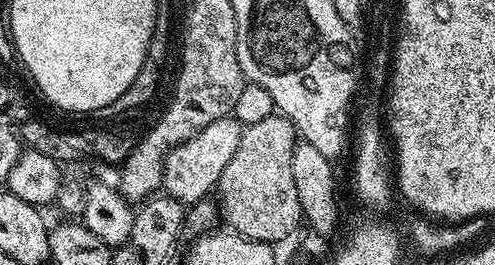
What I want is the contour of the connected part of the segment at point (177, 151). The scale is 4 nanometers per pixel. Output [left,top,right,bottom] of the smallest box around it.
[163,116,241,204]

